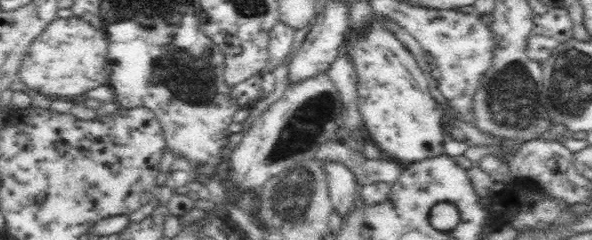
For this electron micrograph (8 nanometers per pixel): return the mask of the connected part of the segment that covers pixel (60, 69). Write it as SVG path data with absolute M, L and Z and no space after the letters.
M56 18L44 28L44 31L32 41L28 46L27 53L19 62L17 73L18 81L26 83L30 87L30 91L38 91L44 95L56 95L56 97L76 97L76 95L84 95L86 91L100 87L100 85L108 85L108 41L106 37L96 31L90 23L80 21L80 19Z

